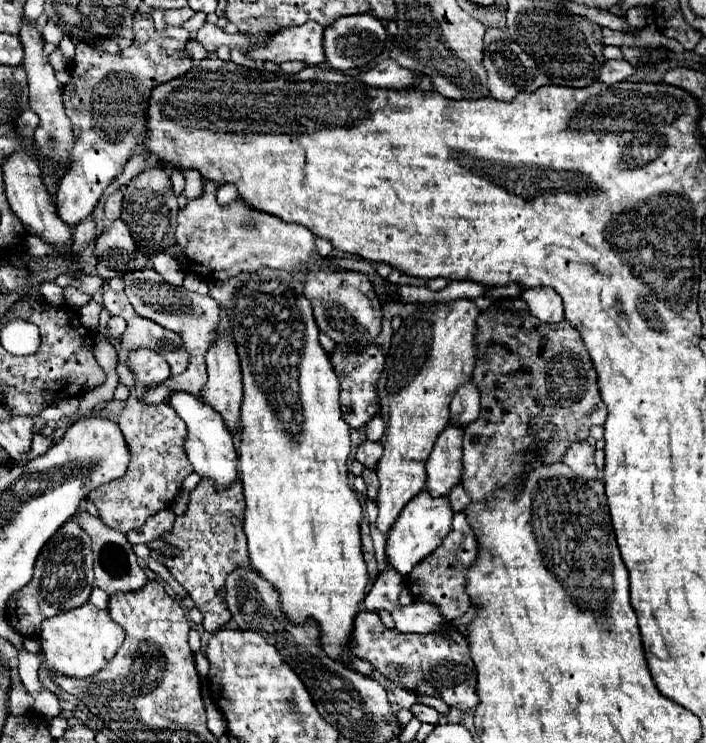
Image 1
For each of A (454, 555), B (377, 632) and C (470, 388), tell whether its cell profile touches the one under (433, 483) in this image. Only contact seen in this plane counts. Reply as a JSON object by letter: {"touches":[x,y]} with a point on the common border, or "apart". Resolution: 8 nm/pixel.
{"A":"apart","B":"apart","C":{"touches":[457,424]}}

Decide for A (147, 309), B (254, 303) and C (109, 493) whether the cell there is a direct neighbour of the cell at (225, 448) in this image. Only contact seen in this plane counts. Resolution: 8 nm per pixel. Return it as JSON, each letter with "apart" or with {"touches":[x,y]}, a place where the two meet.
{"A":{"touches":[181,391]},"B":{"touches":[237,464]},"C":{"touches":[187,432]}}

